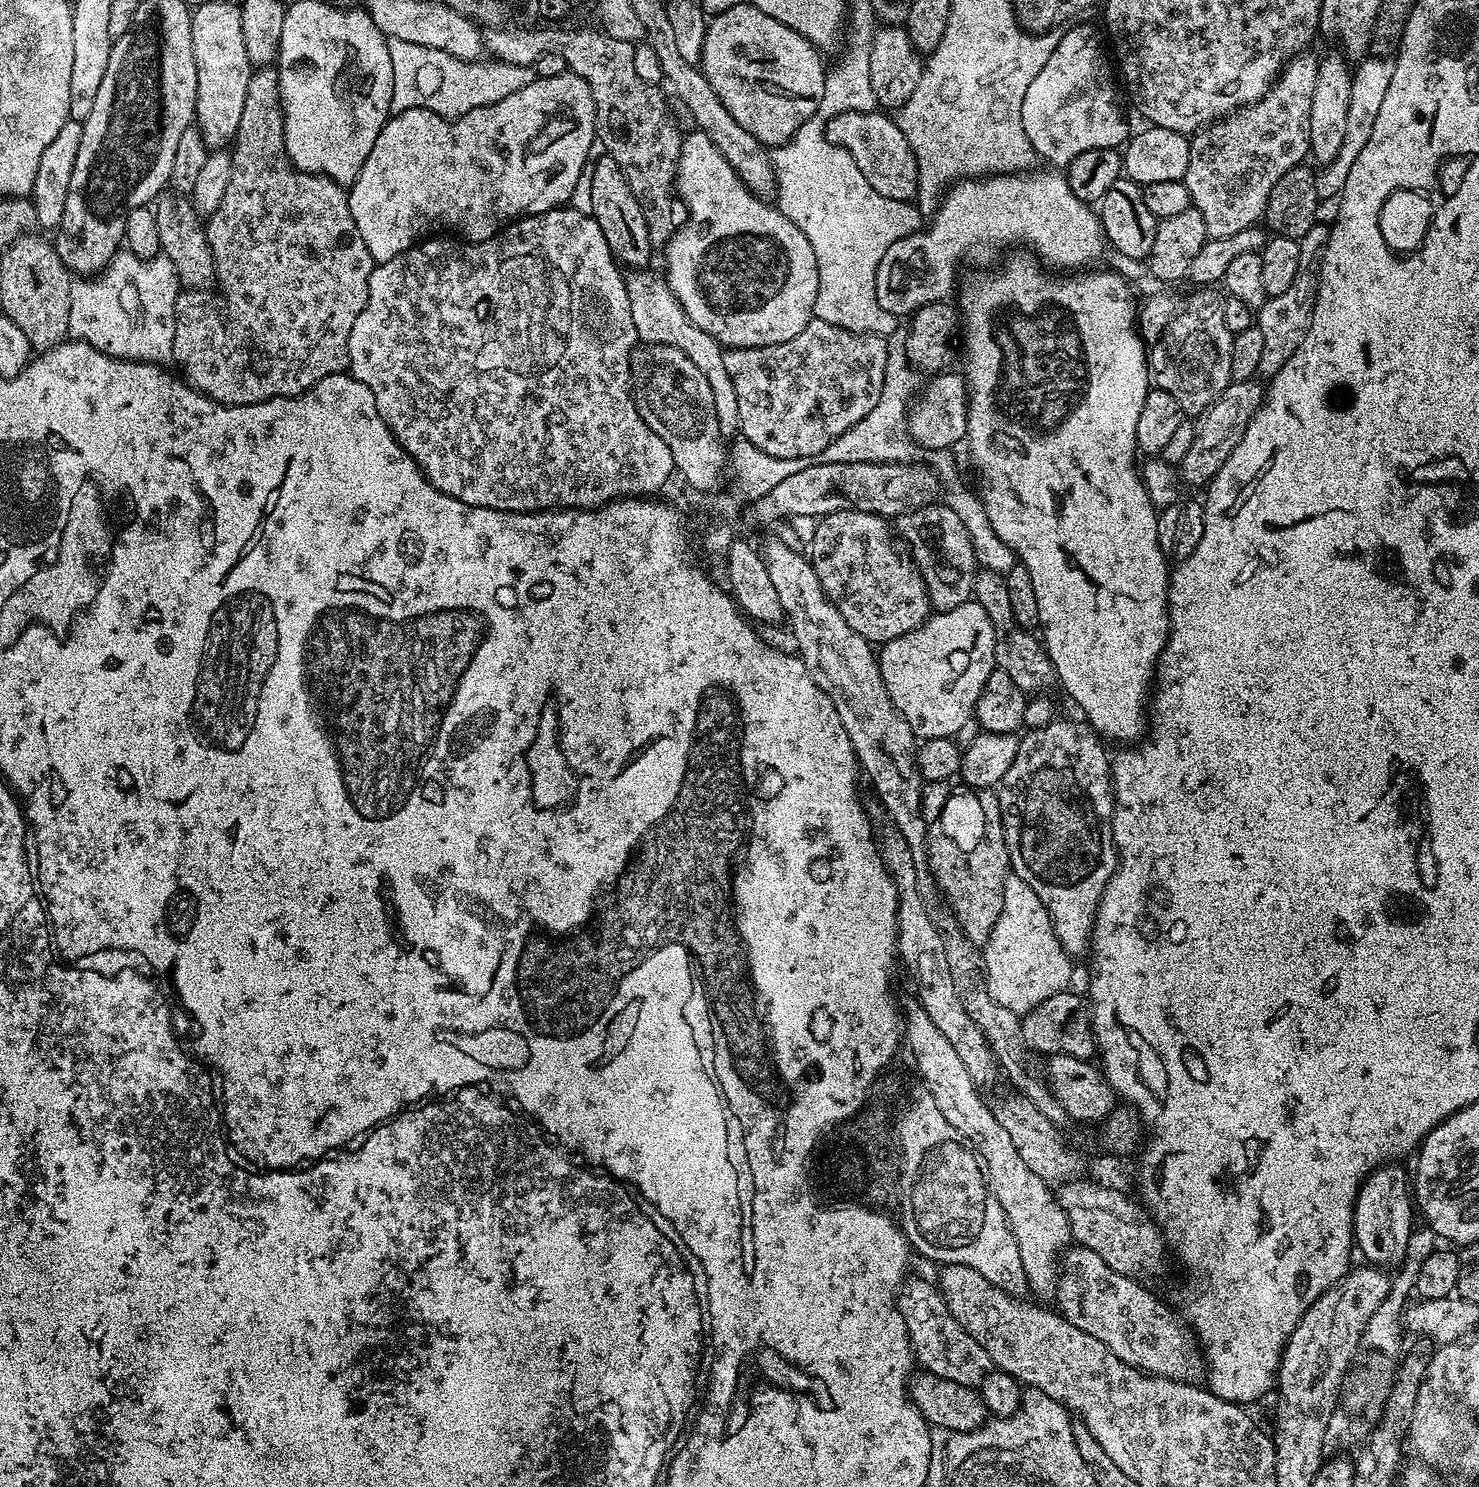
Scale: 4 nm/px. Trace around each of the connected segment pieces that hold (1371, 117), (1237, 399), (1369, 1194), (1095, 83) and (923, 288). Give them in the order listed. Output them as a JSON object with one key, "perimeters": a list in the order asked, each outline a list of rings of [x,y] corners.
{"perimeters":[[[[1369,55],[1359,61],[1352,76],[1350,90],[1350,118],[1346,118],[1346,138],[1342,141],[1342,150],[1338,150],[1338,158],[1334,162],[1323,165],[1316,177],[1316,192],[1321,201],[1339,197],[1340,191],[1346,186],[1346,178],[1350,174],[1350,166],[1362,154],[1362,146],[1370,142],[1370,130],[1374,130],[1374,120],[1378,118],[1378,110],[1386,99],[1386,90],[1390,90],[1390,78],[1394,78],[1394,63],[1383,56]]],[[[1255,379],[1237,380],[1229,384],[1224,393],[1195,421],[1196,433],[1194,442],[1190,442],[1190,450],[1186,450],[1186,458],[1178,465],[1178,476],[1181,481],[1188,484],[1207,485],[1213,476],[1222,470],[1222,462],[1230,458],[1234,446],[1246,434],[1246,426],[1252,420],[1252,415],[1259,410],[1266,391],[1263,383],[1256,384]]],[[[1389,1162],[1377,1166],[1369,1172],[1356,1196],[1356,1206],[1352,1213],[1354,1244],[1372,1266],[1400,1264],[1408,1252],[1412,1240],[1412,1212],[1414,1216],[1414,1192],[1410,1187],[1410,1176]]],[[[1073,23],[1071,25],[1073,28],[1070,29],[1068,33],[1065,31],[1063,35],[1061,35],[1058,46],[1054,50],[1054,54],[1050,54],[1050,58],[1047,60],[1046,66],[1042,66],[1042,70],[1038,73],[1038,78],[1034,78],[1034,82],[1030,82],[1030,86],[1026,86],[1026,98],[1022,98],[1022,126],[1030,138],[1033,150],[1043,157],[1043,159],[1045,156],[1045,158],[1048,159],[1054,167],[1060,168],[1060,170],[1067,169],[1069,162],[1074,158],[1078,158],[1078,154],[1082,154],[1082,150],[1094,150],[1095,148],[1119,149],[1130,136],[1130,129],[1128,130],[1128,120],[1124,117],[1123,110],[1120,109],[1119,98],[1116,97],[1117,81],[1114,79],[1114,68],[1110,63],[1109,57],[1108,60],[1104,57],[1104,48],[1106,52],[1105,37],[1102,35],[1099,27],[1096,29],[1092,24],[1075,24],[1076,23]]],[[[1021,170],[995,176],[957,179],[947,189],[940,208],[931,217],[927,227],[912,236],[902,237],[882,255],[876,271],[878,306],[897,318],[908,318],[922,306],[947,301],[948,295],[951,292],[953,295],[958,288],[956,271],[960,268],[960,260],[969,256],[974,263],[980,264],[976,266],[991,265],[992,255],[1003,244],[1020,243],[1016,245],[1027,246],[1045,265],[1056,270],[1084,270],[1095,265],[1092,263],[1106,249],[1104,227],[1100,225],[1099,215],[1087,203],[1074,196],[1063,171],[1036,171]]]]}

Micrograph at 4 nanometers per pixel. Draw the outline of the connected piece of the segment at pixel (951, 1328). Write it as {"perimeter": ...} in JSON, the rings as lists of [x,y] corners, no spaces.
{"perimeter":[[[905,1279],[902,1298],[896,1305],[906,1322],[908,1337],[912,1343],[915,1363],[925,1372],[933,1372],[938,1378],[958,1382],[967,1388],[976,1388],[984,1383],[985,1376],[993,1371],[990,1354],[970,1338],[970,1334],[956,1321],[946,1306],[939,1287],[928,1280]]]}

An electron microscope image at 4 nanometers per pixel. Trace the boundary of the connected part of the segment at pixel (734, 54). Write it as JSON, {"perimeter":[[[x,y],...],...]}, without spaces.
{"perimeter":[[[742,2],[707,21],[698,67],[738,126],[750,130],[765,146],[779,146],[818,109],[826,73],[820,56],[802,34]]]}

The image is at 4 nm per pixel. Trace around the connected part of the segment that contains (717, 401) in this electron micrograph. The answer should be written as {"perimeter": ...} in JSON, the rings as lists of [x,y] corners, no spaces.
{"perimeter":[[[634,270],[625,277],[627,297],[630,298],[631,317],[637,339],[643,344],[672,345],[682,350],[694,366],[697,366],[705,375],[710,384],[711,393],[714,394],[715,414],[721,435],[735,435],[739,429],[738,398],[735,397],[734,384],[730,374],[726,371],[726,364],[722,345],[711,338],[704,330],[689,320],[681,304],[674,298],[667,281],[663,277],[656,277],[648,270]]]}

